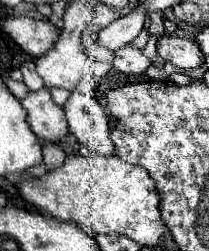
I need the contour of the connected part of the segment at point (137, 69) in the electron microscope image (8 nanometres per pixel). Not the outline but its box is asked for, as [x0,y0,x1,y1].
[114,44,150,74]

